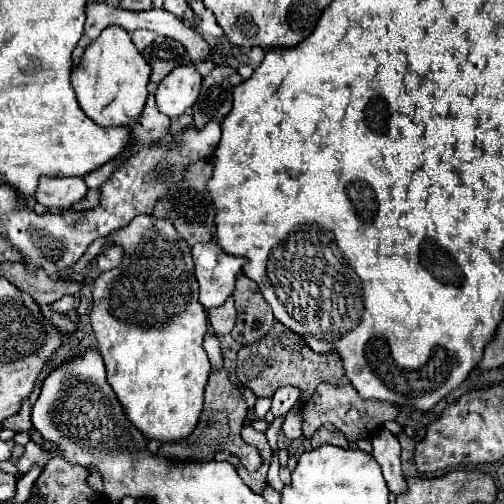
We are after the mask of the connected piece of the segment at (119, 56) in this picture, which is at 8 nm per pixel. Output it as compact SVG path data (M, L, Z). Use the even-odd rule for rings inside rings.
M107 26L97 40L93 40L83 54L81 64L75 68L73 76L71 76L71 84L73 90L77 94L79 106L81 110L99 126L129 126L133 124L139 114L143 112L145 100L147 100L147 84L149 84L149 64L145 62L145 58L141 56L141 52L135 48L135 44L131 42L131 34L127 30L123 30L121 26Z

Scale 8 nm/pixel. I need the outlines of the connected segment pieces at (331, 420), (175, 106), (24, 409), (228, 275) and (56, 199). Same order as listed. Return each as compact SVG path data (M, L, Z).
M319 384L317 394L313 394L311 400L305 402L303 408L303 436L311 438L321 426L333 424L337 430L341 430L349 442L355 442L359 438L371 438L377 428L381 428L383 422L395 420L399 414L399 408L381 402L381 400L363 400L359 398L357 390L347 384L347 386L333 386L333 384Z
M195 64L175 66L175 70L171 70L171 74L167 74L167 78L163 78L163 82L157 86L157 108L169 118L181 116L189 106L195 104L201 90L201 80L203 78Z
M25 400L25 402L21 404L19 412L17 412L15 416L7 418L7 420L3 422L3 426L5 426L5 428L11 428L11 430L15 430L15 432L27 432L27 430L31 430L31 428L33 428L33 426L31 426L31 404Z
M215 242L193 246L195 278L199 282L199 302L209 310L221 306L235 286L235 278L245 264L243 258L225 254Z
M41 176L35 192L35 200L47 208L67 210L79 202L87 192L87 186L81 178L49 178Z

